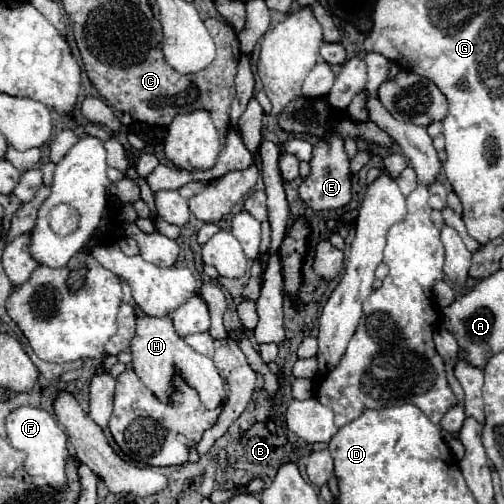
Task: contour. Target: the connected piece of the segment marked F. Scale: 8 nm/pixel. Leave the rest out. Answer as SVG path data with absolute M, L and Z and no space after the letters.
M20 406L12 410L6 418L6 430L8 430L8 440L16 450L22 450L26 454L22 466L18 466L12 476L4 478L16 478L20 482L28 482L34 486L50 486L52 488L62 488L66 482L66 472L64 472L64 462L68 456L68 438L64 430L58 426L58 422L42 408L32 408L32 406Z

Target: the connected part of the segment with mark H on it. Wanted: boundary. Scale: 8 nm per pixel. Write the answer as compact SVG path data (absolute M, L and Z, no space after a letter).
M140 314L138 322L136 322L136 334L132 338L132 368L134 372L140 376L140 380L162 400L166 402L170 398L172 392L172 378L174 378L174 370L178 368L178 372L182 374L182 378L186 380L186 384L190 384L192 388L198 390L200 400L206 408L216 408L220 402L226 400L226 390L224 390L224 380L220 378L212 358L198 354L192 346L188 346L174 330L174 324L170 322L170 316L146 316Z

